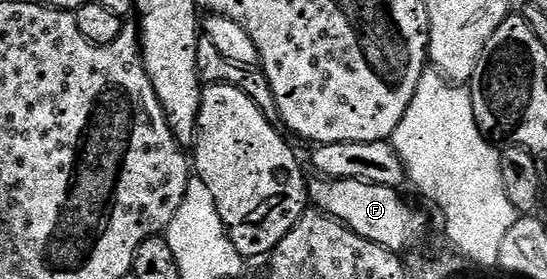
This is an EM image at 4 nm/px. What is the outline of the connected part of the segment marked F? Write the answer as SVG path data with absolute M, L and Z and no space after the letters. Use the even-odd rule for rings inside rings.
M353 179L318 181L308 183L312 205L318 211L335 217L360 237L367 238L376 245L382 245L399 254L416 247L427 230L426 216L421 212L410 210L394 188Z

